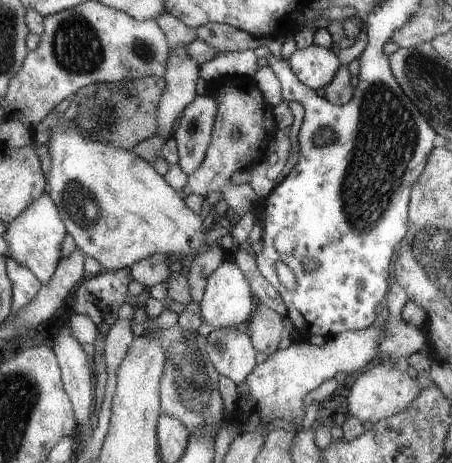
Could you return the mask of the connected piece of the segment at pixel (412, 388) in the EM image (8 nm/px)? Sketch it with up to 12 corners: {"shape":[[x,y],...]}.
{"shape":[[376,364],[353,383],[348,414],[374,424],[422,390],[406,371]]}

